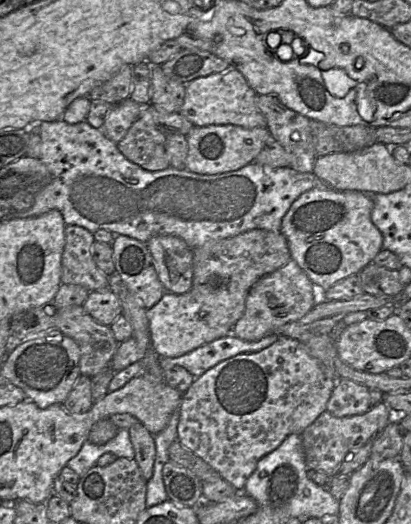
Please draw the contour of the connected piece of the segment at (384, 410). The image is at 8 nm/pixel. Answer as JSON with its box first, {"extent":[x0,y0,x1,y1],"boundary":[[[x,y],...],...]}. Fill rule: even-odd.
{"extent":[301,402,391,477],"boundary":[[[384,402],[371,406],[364,414],[346,417],[336,417],[325,410],[301,434],[306,465],[328,477],[335,476],[343,462],[388,425],[390,411],[391,408]]]}

